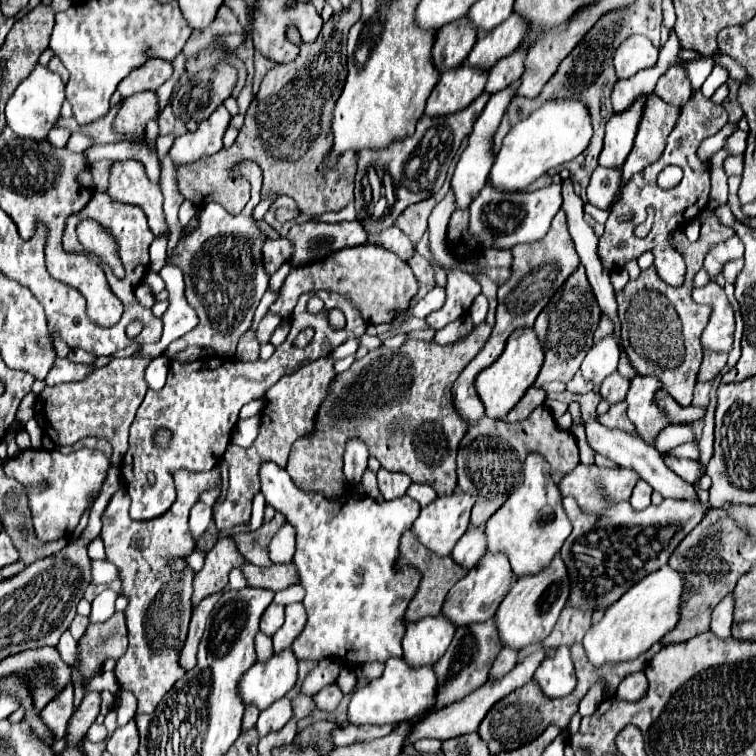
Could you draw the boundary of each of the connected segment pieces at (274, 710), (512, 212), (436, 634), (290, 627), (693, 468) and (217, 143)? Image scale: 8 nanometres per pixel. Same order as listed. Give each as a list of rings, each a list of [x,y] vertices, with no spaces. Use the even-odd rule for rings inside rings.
[[[280,698],[276,700],[272,706],[268,706],[264,712],[260,712],[256,730],[258,736],[266,736],[268,732],[280,730],[290,718],[294,716],[294,708],[292,708],[292,700],[290,698]]]
[[[552,184],[548,188],[540,188],[534,192],[498,192],[490,186],[484,186],[470,204],[470,226],[468,232],[472,238],[482,242],[482,246],[492,246],[490,242],[496,242],[496,248],[512,248],[516,244],[528,244],[538,242],[546,236],[550,230],[550,224],[556,216],[556,212],[562,206],[562,184]]]
[[[442,614],[434,618],[422,618],[422,622],[406,626],[406,634],[402,640],[404,662],[412,668],[434,664],[446,652],[454,630],[456,626]]]
[[[288,604],[286,606],[286,620],[284,620],[282,628],[272,636],[274,654],[280,654],[284,648],[288,648],[304,630],[304,624],[306,624],[304,604]]]
[[[666,458],[664,460],[678,476],[682,476],[686,482],[694,482],[702,474],[702,464],[700,462],[686,462],[686,460],[676,460],[676,458]]]
[[[218,106],[208,120],[204,120],[196,132],[178,136],[168,152],[174,166],[182,160],[200,160],[204,156],[216,154],[222,148],[222,136],[228,128],[230,112],[224,106]]]

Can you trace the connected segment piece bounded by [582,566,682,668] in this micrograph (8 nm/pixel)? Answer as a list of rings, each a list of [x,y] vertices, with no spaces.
[[[662,566],[660,570],[642,578],[604,612],[600,622],[588,628],[582,640],[588,662],[596,668],[602,668],[604,664],[618,664],[644,654],[652,644],[656,644],[664,634],[668,634],[672,626],[676,626],[680,612],[680,596],[682,578],[670,566]]]

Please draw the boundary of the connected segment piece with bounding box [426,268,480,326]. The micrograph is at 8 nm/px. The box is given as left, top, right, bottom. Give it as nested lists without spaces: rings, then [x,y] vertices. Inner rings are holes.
[[[460,268],[448,270],[446,274],[448,274],[446,304],[440,310],[426,316],[428,326],[446,326],[446,324],[466,316],[474,298],[480,294],[480,284],[470,274],[462,272]]]

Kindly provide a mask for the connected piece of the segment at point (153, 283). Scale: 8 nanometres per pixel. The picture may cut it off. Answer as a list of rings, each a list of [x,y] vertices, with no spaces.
[[[148,270],[148,272],[144,274],[144,280],[142,280],[142,282],[148,284],[148,286],[152,288],[154,294],[158,294],[158,292],[164,290],[164,282],[162,282],[162,278],[160,278],[156,272],[152,272],[152,270]]]

